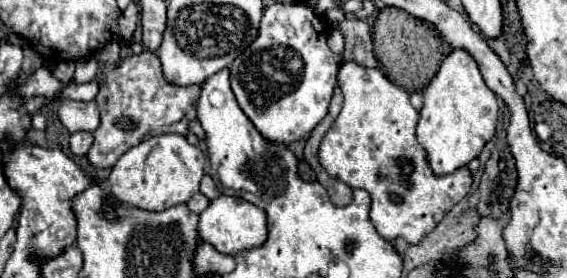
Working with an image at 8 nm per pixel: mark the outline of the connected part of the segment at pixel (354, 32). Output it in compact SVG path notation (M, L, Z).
M345 19L339 23L345 37L345 49L341 53L341 63L355 61L363 67L377 67L371 43L371 27L361 19Z

